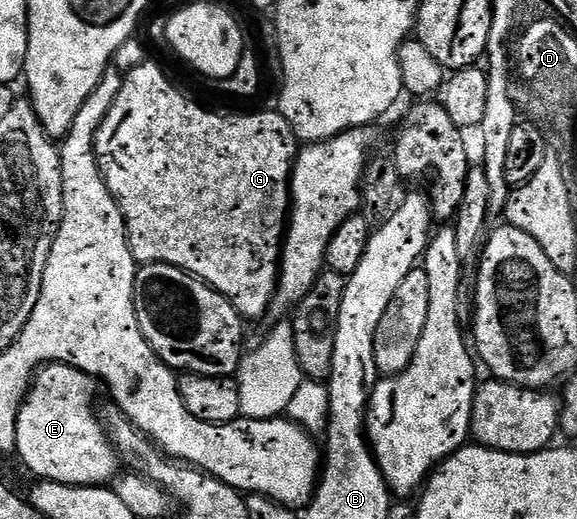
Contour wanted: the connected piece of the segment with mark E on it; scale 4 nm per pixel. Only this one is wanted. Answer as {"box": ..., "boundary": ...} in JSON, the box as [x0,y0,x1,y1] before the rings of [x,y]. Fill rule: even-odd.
{"box":[16,363,119,487],"boundary":[[[51,363],[38,370],[16,423],[16,457],[35,473],[35,478],[61,485],[102,487],[119,476],[117,450],[90,407],[90,385],[91,378],[70,365]]]}

